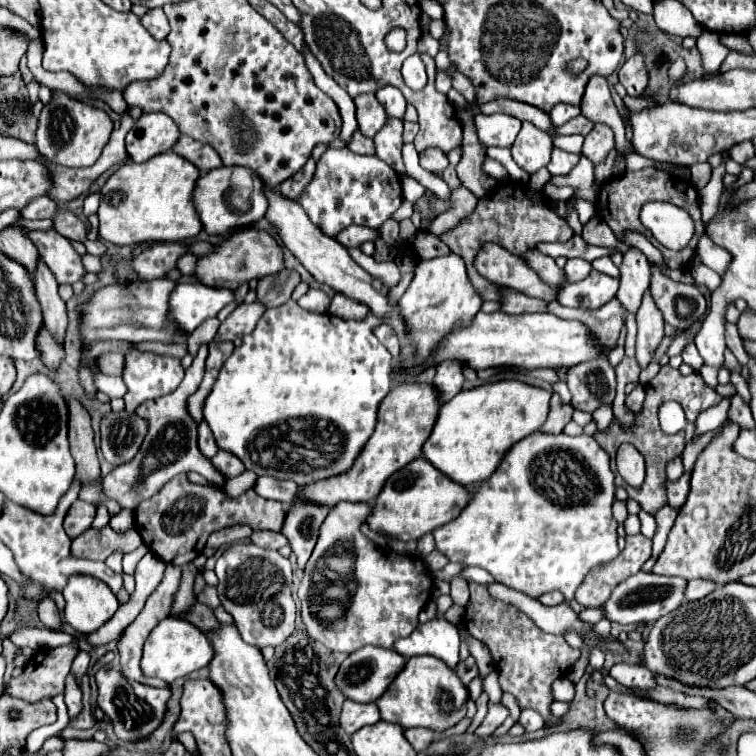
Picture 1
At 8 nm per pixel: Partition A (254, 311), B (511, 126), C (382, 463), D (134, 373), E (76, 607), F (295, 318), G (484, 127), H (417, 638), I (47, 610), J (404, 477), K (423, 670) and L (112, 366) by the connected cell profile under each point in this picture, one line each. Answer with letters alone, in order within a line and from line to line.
A
B G
C
D
E
F
H
I
J
K
L

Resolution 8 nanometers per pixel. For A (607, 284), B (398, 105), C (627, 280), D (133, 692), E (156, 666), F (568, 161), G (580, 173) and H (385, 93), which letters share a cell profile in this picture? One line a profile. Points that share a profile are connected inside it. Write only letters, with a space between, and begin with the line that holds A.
A
B H
C
D
E
F
G

